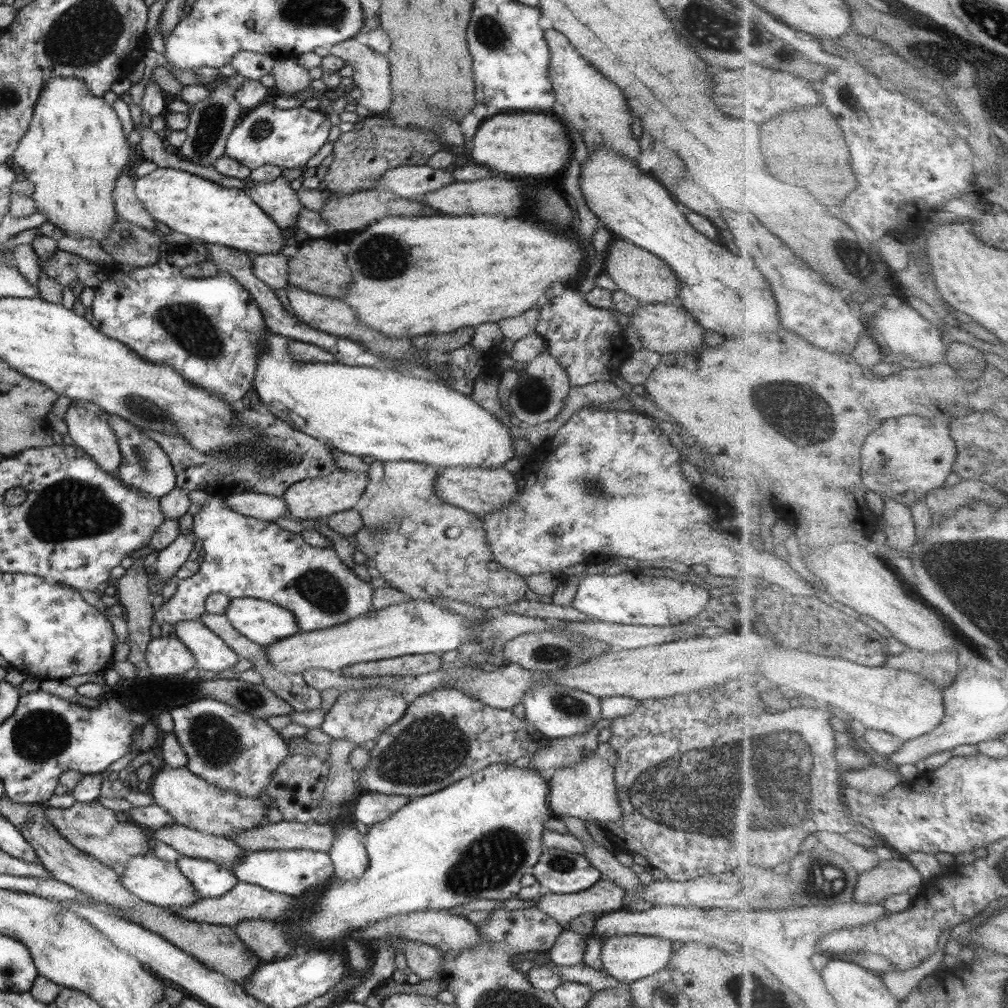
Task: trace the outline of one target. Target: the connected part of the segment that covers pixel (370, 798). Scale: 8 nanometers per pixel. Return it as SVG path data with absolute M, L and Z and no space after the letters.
M362 792L357 795L352 814L360 827L366 828L390 818L394 811L400 810L410 800L410 797L396 794Z

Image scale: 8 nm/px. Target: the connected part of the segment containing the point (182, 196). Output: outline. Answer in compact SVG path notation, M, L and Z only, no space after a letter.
M158 167L135 180L135 195L155 220L206 244L228 246L258 255L291 252L282 229L245 190L226 188L185 170Z

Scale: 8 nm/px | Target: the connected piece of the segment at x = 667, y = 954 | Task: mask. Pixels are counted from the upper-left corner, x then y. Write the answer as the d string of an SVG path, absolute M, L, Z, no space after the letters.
M619 935L616 938L606 938L602 942L600 960L604 972L618 979L620 983L630 984L660 972L666 967L673 954L671 941L649 935Z

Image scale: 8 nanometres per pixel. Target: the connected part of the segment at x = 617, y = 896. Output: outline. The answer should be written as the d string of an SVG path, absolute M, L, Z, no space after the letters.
M602 876L585 891L574 894L556 894L549 891L546 894L540 894L535 907L555 918L563 929L567 929L568 923L582 914L593 912L601 915L622 909L626 894L627 891L624 888Z

